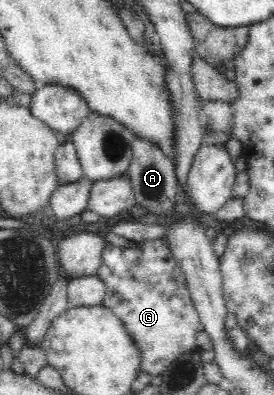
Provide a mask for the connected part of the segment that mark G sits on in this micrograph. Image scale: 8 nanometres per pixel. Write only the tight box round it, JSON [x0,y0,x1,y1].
[97,238,204,376]

